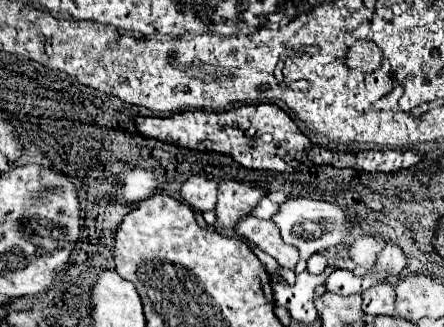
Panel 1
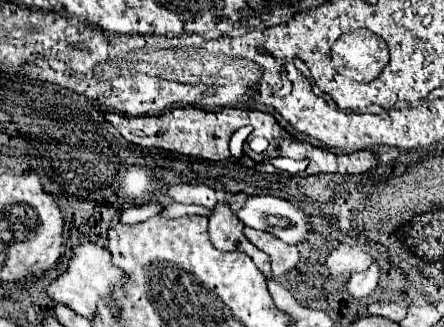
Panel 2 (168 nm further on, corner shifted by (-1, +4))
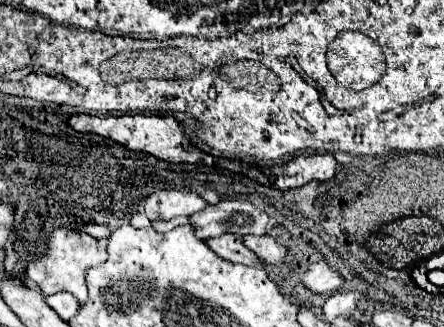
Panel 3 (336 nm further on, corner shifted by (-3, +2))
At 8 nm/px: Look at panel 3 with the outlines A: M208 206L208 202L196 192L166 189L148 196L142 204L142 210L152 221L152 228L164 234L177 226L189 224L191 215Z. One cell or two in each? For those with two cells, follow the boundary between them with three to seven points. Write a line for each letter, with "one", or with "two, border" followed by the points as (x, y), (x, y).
A: two, border (189, 217), (187, 215), (177, 215), (168, 220), (151, 220)

